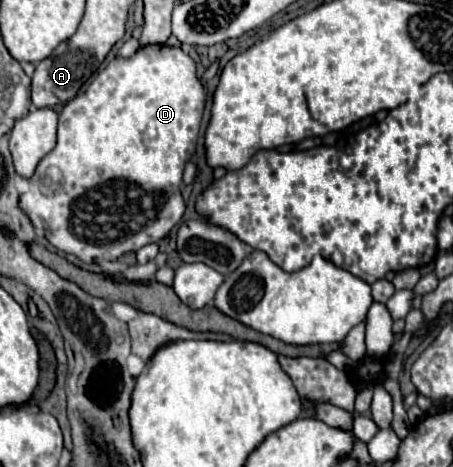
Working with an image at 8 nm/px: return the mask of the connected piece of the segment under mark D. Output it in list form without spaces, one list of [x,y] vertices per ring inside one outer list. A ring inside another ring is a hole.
[[[152,44],[152,46],[144,46],[140,48],[134,56],[126,58],[126,60],[118,60],[114,58],[96,78],[94,82],[88,86],[86,92],[78,94],[76,98],[72,98],[70,102],[66,102],[64,110],[60,112],[60,120],[58,120],[58,144],[56,148],[44,156],[40,160],[40,164],[36,166],[32,178],[30,178],[30,190],[26,194],[20,196],[18,206],[26,212],[26,216],[32,220],[34,228],[44,228],[46,240],[66,252],[66,254],[74,254],[76,258],[80,258],[82,262],[94,262],[94,260],[116,260],[126,252],[136,252],[142,246],[150,244],[150,242],[158,242],[162,240],[176,224],[180,224],[182,216],[184,216],[184,200],[180,194],[180,184],[182,184],[182,172],[184,172],[184,164],[192,158],[194,150],[196,150],[196,140],[198,140],[198,128],[200,128],[200,120],[202,120],[202,112],[204,112],[204,104],[206,104],[206,92],[196,76],[196,64],[194,60],[182,52],[180,48],[170,48],[170,46],[162,46],[162,44]]]

